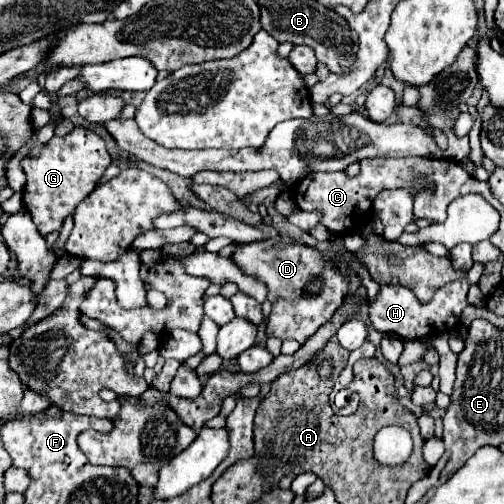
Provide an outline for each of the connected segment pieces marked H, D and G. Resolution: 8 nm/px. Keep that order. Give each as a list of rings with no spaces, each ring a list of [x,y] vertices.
[[[468,278],[456,280],[452,284],[446,284],[440,288],[432,302],[420,304],[412,290],[402,286],[380,286],[380,292],[374,300],[368,300],[368,318],[370,324],[380,330],[382,334],[396,334],[400,338],[420,338],[420,336],[432,336],[438,332],[446,332],[458,326],[460,314],[466,308],[466,294],[468,294]]]
[[[276,236],[264,242],[240,244],[232,252],[232,260],[244,274],[250,274],[266,284],[268,300],[272,302],[266,336],[276,336],[280,340],[294,338],[304,344],[334,316],[350,286],[348,274],[340,274],[330,260],[322,258],[316,250],[304,244],[294,242],[292,238]]]
[[[76,126],[66,136],[52,136],[38,156],[22,158],[22,170],[26,174],[24,204],[34,218],[34,224],[42,236],[60,232],[64,220],[72,216],[74,208],[86,198],[104,176],[112,158],[106,144],[92,130]]]

